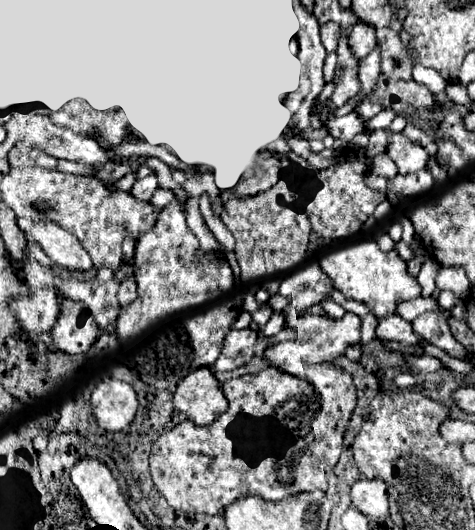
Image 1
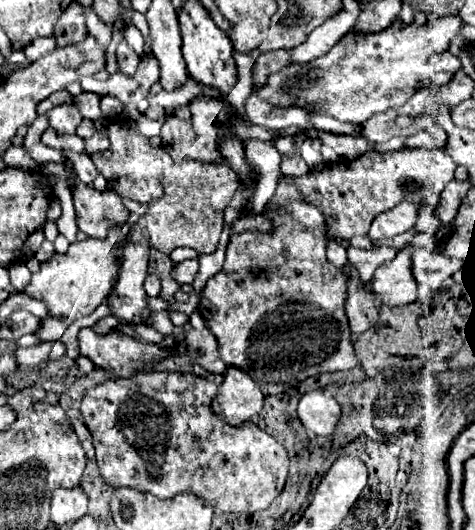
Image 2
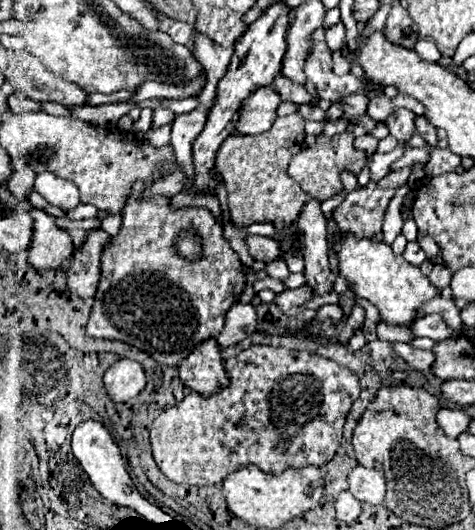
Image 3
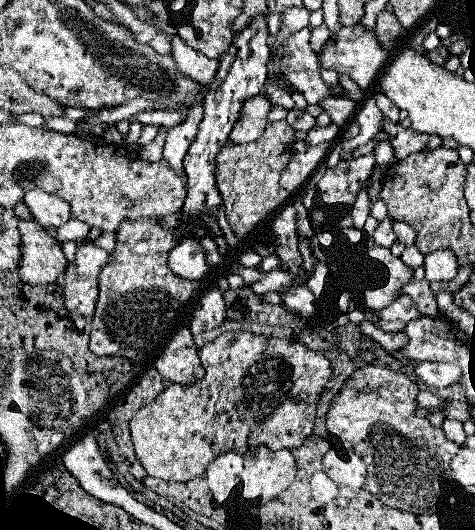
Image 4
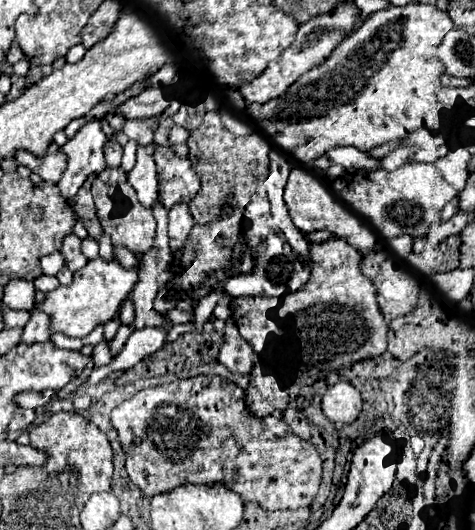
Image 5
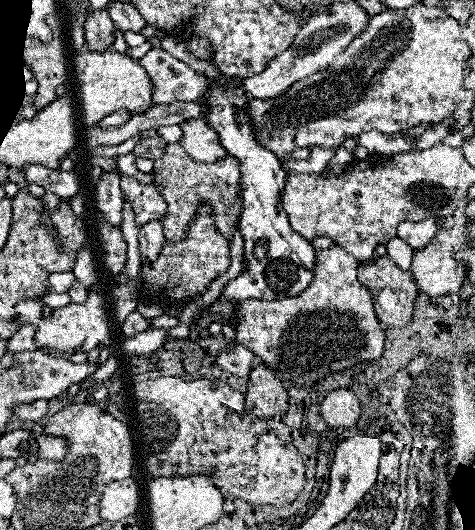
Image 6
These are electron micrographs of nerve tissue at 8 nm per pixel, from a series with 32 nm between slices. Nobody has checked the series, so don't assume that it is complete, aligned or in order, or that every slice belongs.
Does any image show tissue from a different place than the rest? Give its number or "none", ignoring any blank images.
none

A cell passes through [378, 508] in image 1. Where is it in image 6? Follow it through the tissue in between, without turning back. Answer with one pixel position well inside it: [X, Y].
[122, 498]

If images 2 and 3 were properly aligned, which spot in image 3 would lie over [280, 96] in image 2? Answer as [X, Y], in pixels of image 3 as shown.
[174, 68]

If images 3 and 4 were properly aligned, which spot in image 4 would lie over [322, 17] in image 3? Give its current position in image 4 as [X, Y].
[305, 22]

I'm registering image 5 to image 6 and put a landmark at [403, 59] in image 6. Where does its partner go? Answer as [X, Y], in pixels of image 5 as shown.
[398, 57]

